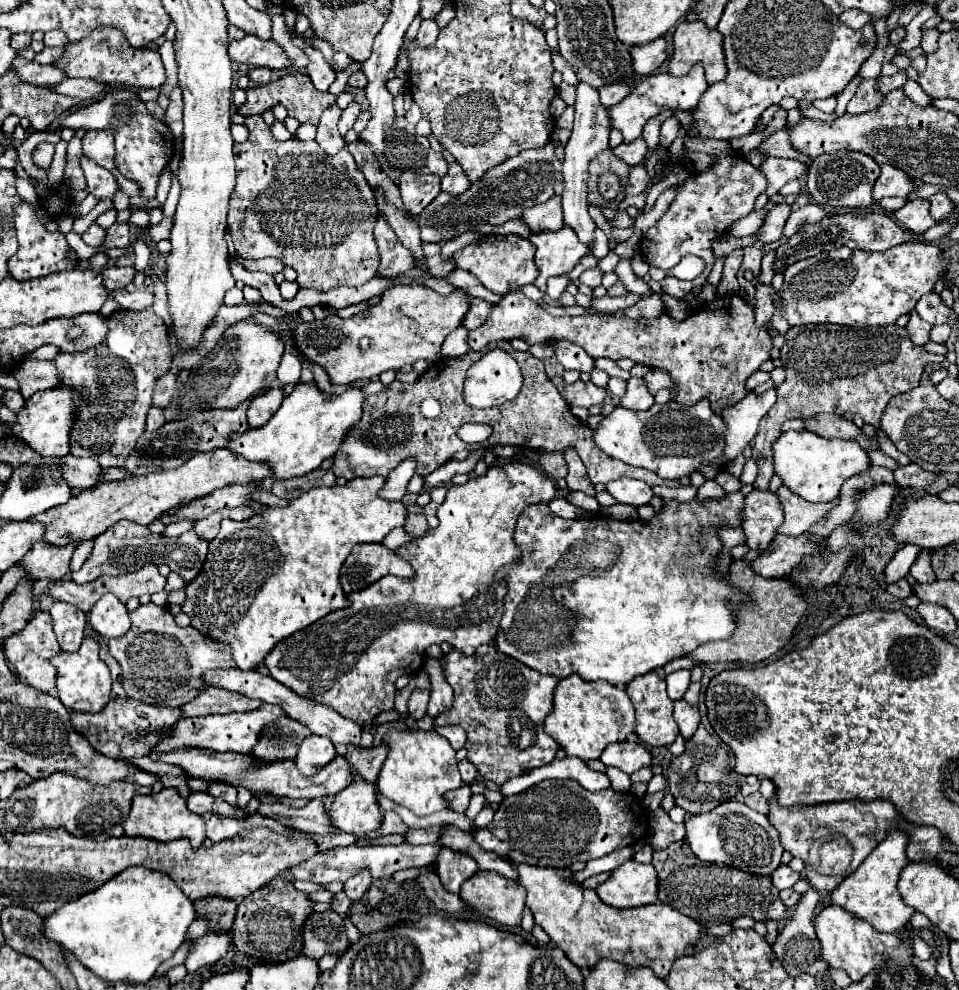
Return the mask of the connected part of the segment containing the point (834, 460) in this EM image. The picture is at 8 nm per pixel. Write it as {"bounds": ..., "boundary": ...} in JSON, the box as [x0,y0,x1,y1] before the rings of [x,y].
{"bounds":[772,432,870,502],"boundary":[[[782,432],[772,444],[774,452],[774,474],[780,476],[782,484],[788,486],[796,496],[808,502],[830,502],[840,494],[842,482],[864,470],[870,464],[868,454],[860,448],[856,440],[828,440],[814,432]]]}

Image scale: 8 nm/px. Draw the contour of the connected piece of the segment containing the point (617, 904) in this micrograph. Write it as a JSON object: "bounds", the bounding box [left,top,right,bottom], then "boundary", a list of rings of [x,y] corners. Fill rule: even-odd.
{"bounds":[596,860,658,908],"boundary":[[[628,860],[610,872],[610,878],[596,888],[600,900],[614,908],[634,908],[656,902],[658,876],[652,864]]]}

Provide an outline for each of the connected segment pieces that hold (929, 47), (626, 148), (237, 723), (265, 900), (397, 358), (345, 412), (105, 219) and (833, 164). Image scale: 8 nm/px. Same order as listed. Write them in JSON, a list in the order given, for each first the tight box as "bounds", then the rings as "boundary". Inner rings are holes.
[{"bounds":[922,28,940,54],"boundary":[[[928,28],[928,30],[924,30],[924,34],[922,34],[922,50],[926,52],[926,54],[930,54],[932,50],[936,50],[936,46],[938,46],[938,38],[940,38],[940,32],[936,30],[936,28]]]},{"bounds":[612,138,648,166],"boundary":[[[640,138],[640,140],[634,140],[630,144],[620,144],[620,146],[612,148],[612,152],[616,158],[624,160],[628,166],[634,166],[634,164],[640,164],[646,160],[648,146],[646,146],[644,138]]]},{"bounds":[152,704,288,754],"boundary":[[[262,704],[258,710],[252,712],[244,712],[244,714],[228,714],[228,716],[196,716],[196,718],[182,718],[174,730],[170,738],[164,738],[162,742],[158,742],[152,750],[160,750],[160,752],[168,752],[168,750],[176,750],[176,748],[208,748],[208,750],[216,750],[216,752],[240,752],[240,754],[248,754],[260,740],[260,734],[264,732],[264,728],[268,724],[278,722],[282,716],[288,716],[280,706],[274,704]]]},{"bounds":[232,878,314,964],"boundary":[[[274,878],[268,886],[252,892],[238,904],[236,920],[232,924],[234,948],[246,956],[256,958],[262,964],[280,964],[284,960],[302,954],[302,928],[310,914],[314,914],[312,902],[306,892],[296,890],[294,884]]]},{"bounds":[286,282,472,384],"boundary":[[[412,282],[408,286],[390,286],[382,294],[378,306],[372,306],[348,320],[342,320],[340,316],[328,316],[322,322],[314,320],[310,324],[302,320],[286,322],[292,328],[296,346],[310,362],[320,364],[328,372],[332,384],[352,384],[360,378],[374,380],[384,370],[398,370],[404,364],[414,364],[420,358],[434,362],[442,350],[446,336],[462,326],[464,316],[470,308],[470,300],[472,296],[462,288],[456,288],[452,294],[442,296],[424,284]],[[364,336],[370,338],[368,352],[360,352],[358,348],[358,342]]]},{"bounds":[226,380,366,490],"boundary":[[[316,380],[300,382],[294,392],[290,392],[278,412],[270,418],[268,424],[256,430],[248,430],[242,436],[234,436],[234,440],[226,446],[234,454],[240,454],[250,460],[266,460],[274,468],[274,478],[262,480],[262,488],[270,490],[276,480],[302,476],[316,470],[324,458],[336,454],[340,444],[344,442],[350,428],[354,428],[362,418],[366,394],[362,388],[348,388],[344,394],[326,394],[318,388]]]},{"bounds":[96,208,118,230],"boundary":[[[110,208],[110,210],[106,210],[104,214],[100,214],[100,216],[98,216],[96,224],[98,224],[98,226],[102,226],[104,230],[108,230],[108,228],[116,222],[116,216],[118,216],[118,210],[116,210],[116,208]]]},{"bounds":[808,150,880,208],"boundary":[[[838,150],[832,158],[830,154],[822,154],[812,160],[808,168],[808,192],[812,202],[816,204],[830,204],[830,206],[858,206],[868,208],[872,200],[872,186],[880,176],[878,162],[862,152],[852,150]]]}]

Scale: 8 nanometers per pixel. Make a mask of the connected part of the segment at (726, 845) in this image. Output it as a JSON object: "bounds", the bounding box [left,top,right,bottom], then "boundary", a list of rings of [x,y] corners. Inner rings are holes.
{"bounds":[686,800,782,876],"boundary":[[[728,800],[716,806],[712,812],[696,814],[686,824],[686,840],[692,852],[704,862],[722,862],[732,868],[770,876],[782,864],[782,844],[778,830],[768,822],[766,816],[748,808],[744,802]]]}

